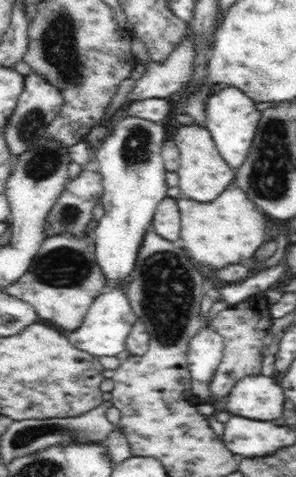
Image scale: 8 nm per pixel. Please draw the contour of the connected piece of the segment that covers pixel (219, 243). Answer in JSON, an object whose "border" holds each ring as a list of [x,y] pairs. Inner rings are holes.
{"border":[[[234,181],[230,186],[226,187],[216,199],[208,203],[195,202],[194,199],[187,199],[184,196],[177,198],[178,209],[181,215],[181,233],[184,239],[185,250],[190,258],[201,267],[207,274],[217,268],[228,266],[232,263],[239,263],[242,260],[251,260],[254,250],[260,248],[264,240],[270,238],[270,234],[266,236],[266,214],[259,209],[248,197],[248,193],[244,192],[240,187],[236,186]]]}

